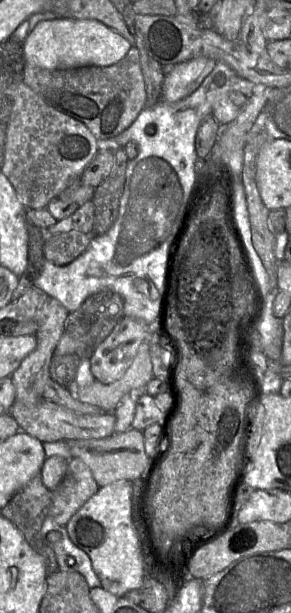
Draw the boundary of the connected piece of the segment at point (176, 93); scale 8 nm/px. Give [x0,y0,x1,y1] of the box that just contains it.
[161,57,216,101]

